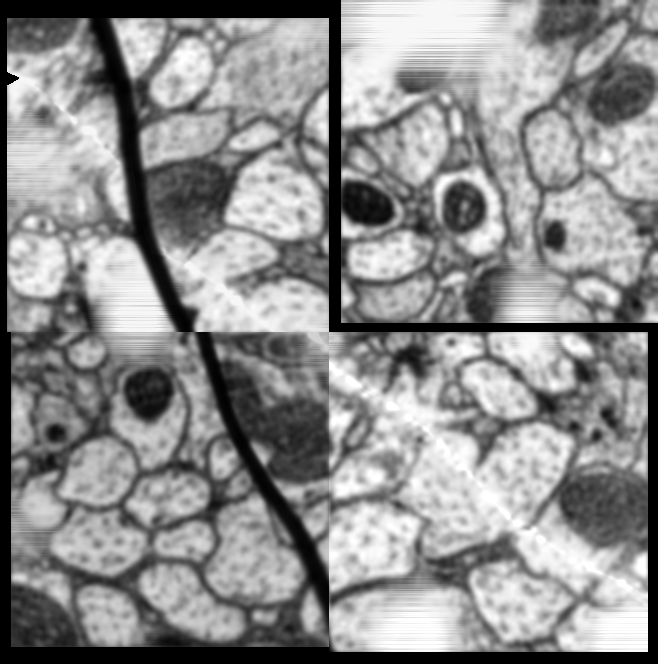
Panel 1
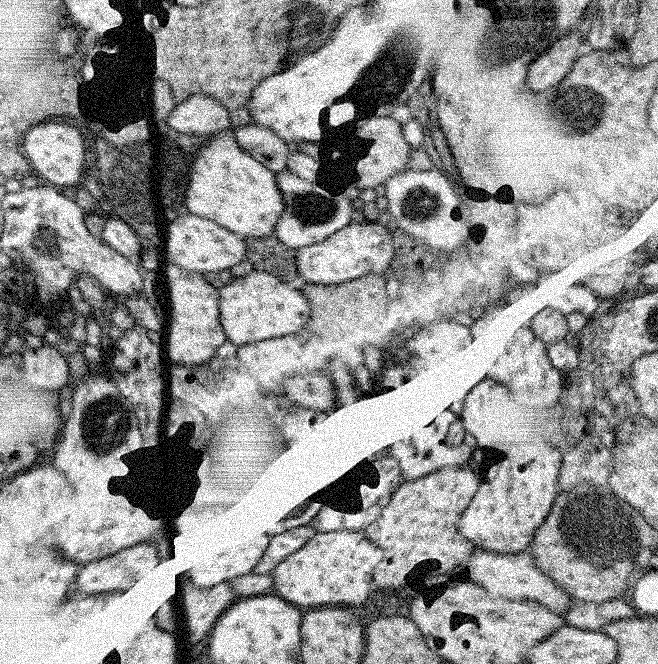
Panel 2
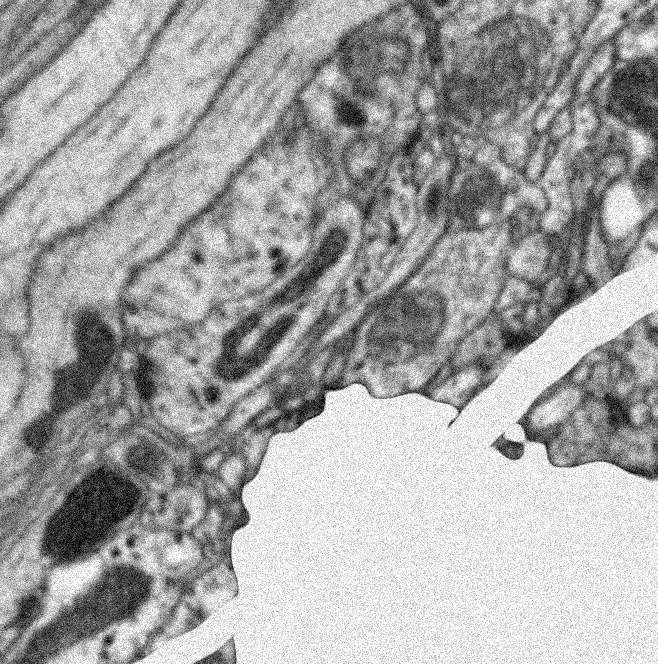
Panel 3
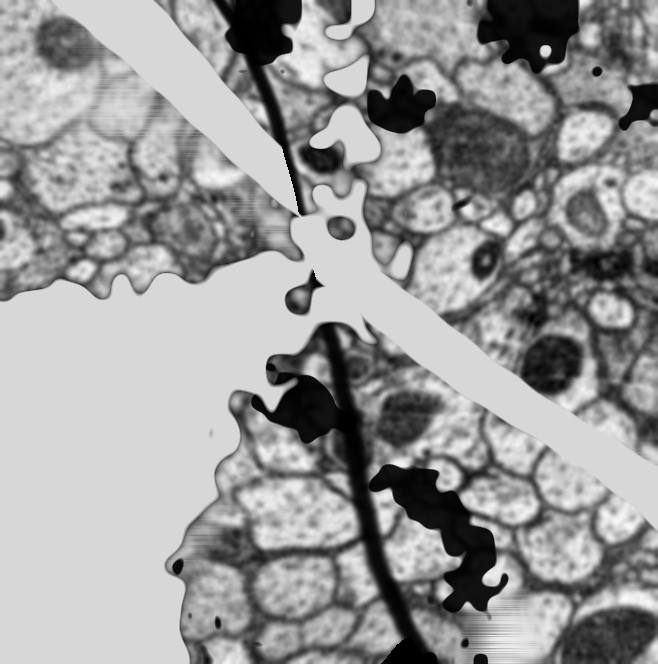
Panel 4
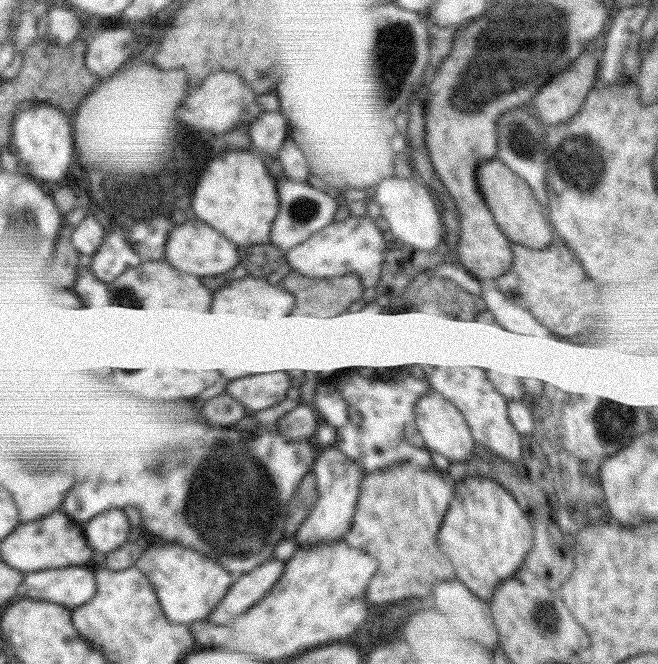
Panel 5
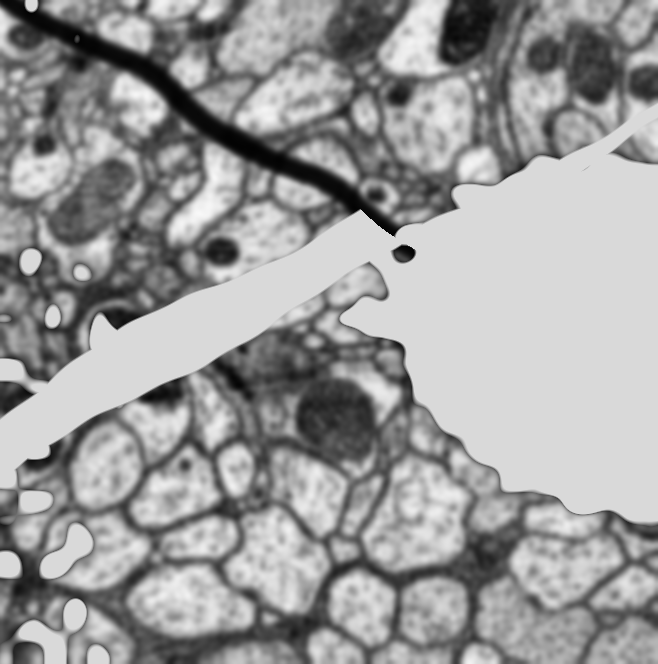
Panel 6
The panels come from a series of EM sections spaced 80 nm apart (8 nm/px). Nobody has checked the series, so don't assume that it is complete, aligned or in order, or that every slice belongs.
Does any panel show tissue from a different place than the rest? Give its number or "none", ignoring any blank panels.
3

